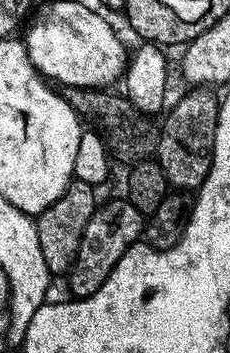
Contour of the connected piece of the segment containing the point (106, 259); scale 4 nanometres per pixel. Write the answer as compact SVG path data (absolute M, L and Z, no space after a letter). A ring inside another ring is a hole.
M119 196L111 202L106 202L97 207L88 220L88 228L84 228L84 236L80 236L80 252L76 252L74 267L71 268L68 281L70 290L75 299L92 296L112 276L112 268L120 264L120 256L128 252L135 242L139 241L144 234L144 216L125 197Z

